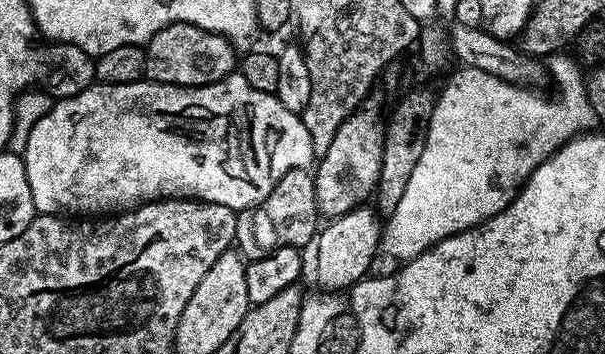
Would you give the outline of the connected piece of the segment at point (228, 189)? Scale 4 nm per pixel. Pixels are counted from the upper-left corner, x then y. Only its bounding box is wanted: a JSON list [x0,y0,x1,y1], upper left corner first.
[25,73,315,217]

